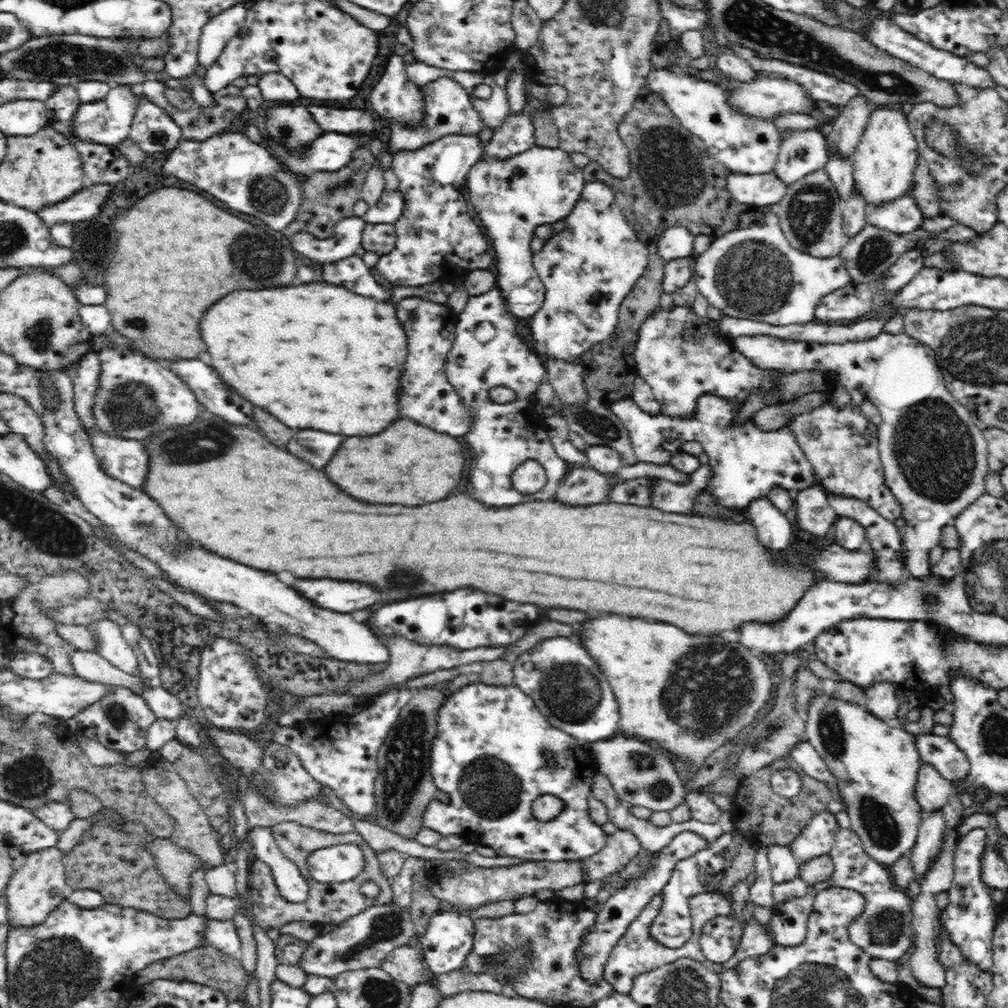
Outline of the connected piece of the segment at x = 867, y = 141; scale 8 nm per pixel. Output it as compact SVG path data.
M892 103L882 105L881 108L871 112L864 134L856 145L855 152L851 155L855 188L861 191L868 205L888 202L888 200L894 200L894 198L904 195L905 191L911 188L913 174L920 155L918 141L907 119L907 107L901 104L898 104L898 108L891 108L891 106Z

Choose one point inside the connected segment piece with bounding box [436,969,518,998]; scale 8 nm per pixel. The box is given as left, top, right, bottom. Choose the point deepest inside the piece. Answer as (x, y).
(455, 982)

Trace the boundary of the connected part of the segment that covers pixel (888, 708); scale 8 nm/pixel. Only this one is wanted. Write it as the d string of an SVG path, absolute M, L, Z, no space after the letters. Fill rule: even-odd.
M882 680L868 686L864 689L866 707L884 721L896 718L895 715L899 710L898 698L896 698L898 688L899 684L891 680Z

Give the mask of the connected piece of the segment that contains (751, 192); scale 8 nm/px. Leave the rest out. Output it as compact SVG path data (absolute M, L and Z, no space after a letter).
M729 171L726 174L726 190L730 198L738 200L739 203L760 208L778 204L784 198L787 186L774 172L738 174Z

